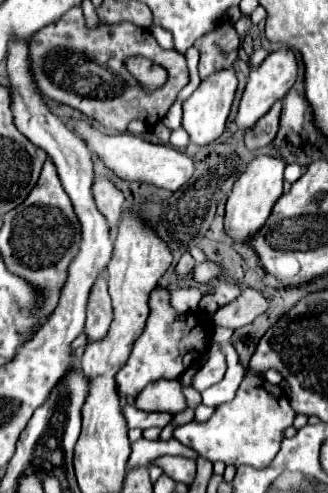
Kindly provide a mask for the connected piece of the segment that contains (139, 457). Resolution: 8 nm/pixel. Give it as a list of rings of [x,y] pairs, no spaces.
[[[145,438],[137,440],[131,444],[131,456],[127,462],[127,470],[133,468],[149,468],[157,458],[161,456],[185,456],[189,460],[197,460],[197,452],[193,452],[191,448],[185,448],[181,442],[177,442],[175,438],[163,442],[163,440],[155,440],[149,442]]]

